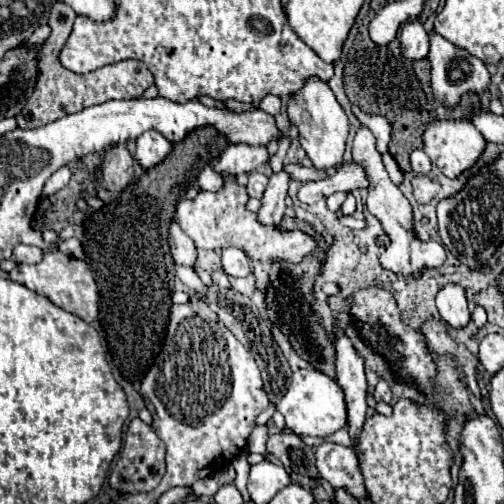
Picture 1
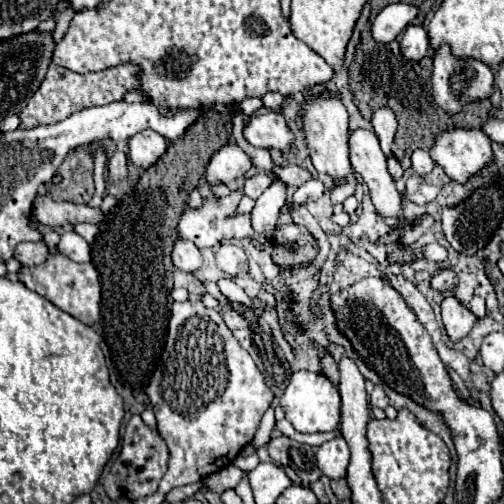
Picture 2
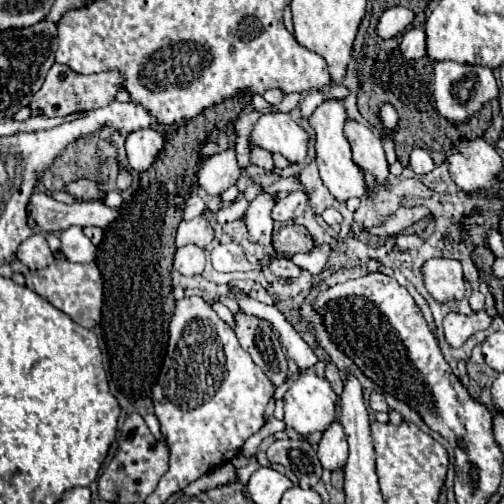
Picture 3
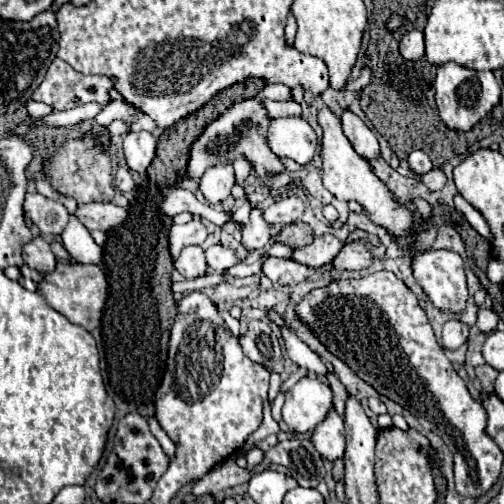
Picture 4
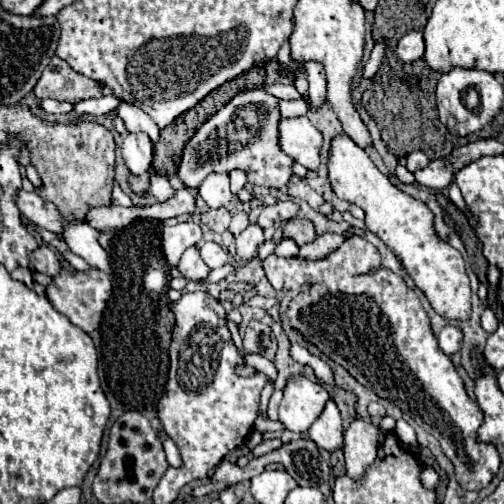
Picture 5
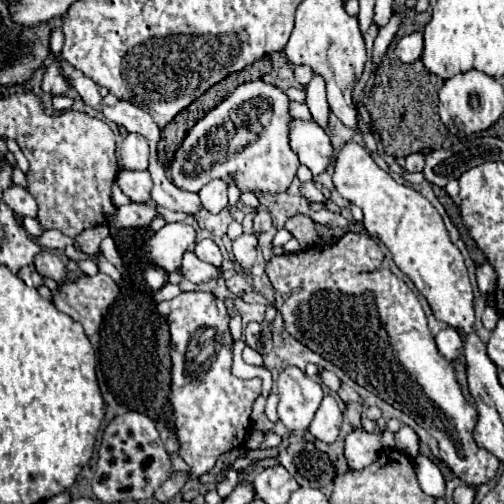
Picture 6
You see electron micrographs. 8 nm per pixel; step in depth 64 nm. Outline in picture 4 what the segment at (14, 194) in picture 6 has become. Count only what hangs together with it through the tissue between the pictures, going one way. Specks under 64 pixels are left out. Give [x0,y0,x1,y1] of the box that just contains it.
[24,192,70,234]

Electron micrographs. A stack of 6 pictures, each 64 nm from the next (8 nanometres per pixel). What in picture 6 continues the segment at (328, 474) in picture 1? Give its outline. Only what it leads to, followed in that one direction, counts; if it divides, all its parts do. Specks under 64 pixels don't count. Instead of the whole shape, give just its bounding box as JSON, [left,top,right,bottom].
[310,396,342,444]

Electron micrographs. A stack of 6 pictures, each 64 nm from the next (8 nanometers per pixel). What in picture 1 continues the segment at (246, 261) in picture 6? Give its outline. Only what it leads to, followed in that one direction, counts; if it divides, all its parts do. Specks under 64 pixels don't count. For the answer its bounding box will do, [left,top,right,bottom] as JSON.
[258,170,290,226]

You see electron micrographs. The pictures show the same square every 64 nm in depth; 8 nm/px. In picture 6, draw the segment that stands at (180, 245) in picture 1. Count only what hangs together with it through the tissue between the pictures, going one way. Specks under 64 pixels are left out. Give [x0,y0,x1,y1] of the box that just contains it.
[180,250,220,284]

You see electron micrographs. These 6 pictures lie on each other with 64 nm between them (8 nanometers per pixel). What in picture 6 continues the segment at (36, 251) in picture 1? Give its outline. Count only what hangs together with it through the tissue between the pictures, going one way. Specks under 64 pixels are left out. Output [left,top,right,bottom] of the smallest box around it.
[34,250,66,282]

